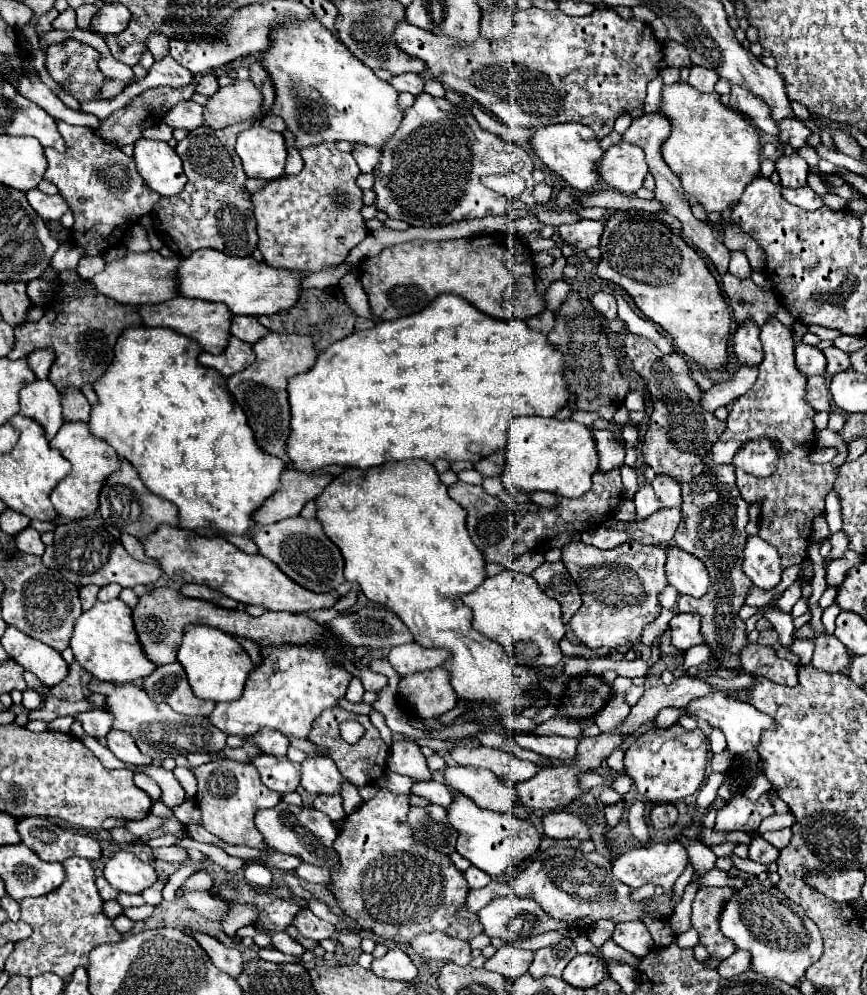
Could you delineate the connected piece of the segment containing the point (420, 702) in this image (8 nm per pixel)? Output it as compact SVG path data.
M444 667L402 677L398 693L410 703L412 711L422 719L442 715L454 709L458 701L456 691L450 685L450 673L444 671Z

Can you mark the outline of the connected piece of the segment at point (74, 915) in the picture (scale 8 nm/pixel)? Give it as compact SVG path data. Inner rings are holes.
M76 857L66 859L62 865L66 869L66 881L60 885L60 889L52 891L50 895L26 897L20 901L20 919L34 929L34 935L16 943L14 953L4 967L10 977L36 977L42 973L54 973L62 979L68 979L76 967L88 967L88 955L94 947L118 943L122 939L122 933L118 933L112 921L104 915L104 901L94 885L92 863Z

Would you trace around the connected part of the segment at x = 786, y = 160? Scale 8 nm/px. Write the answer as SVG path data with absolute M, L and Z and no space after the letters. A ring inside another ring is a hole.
M782 155L776 159L776 173L780 175L782 187L804 187L810 167L800 155Z

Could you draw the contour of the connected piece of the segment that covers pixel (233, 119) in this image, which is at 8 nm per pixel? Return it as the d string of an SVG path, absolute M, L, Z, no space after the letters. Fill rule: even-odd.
M236 79L230 87L218 89L204 105L204 125L222 129L254 117L260 111L262 93L250 81Z

